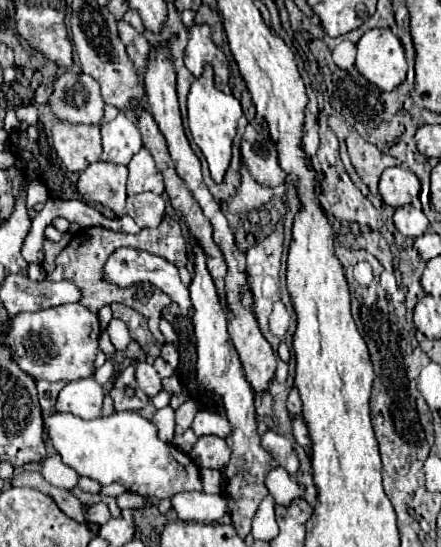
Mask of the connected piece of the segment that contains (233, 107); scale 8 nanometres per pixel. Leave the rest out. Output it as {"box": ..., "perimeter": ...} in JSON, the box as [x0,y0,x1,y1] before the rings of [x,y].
{"box":[187,64,241,182],"perimeter":[[[207,64],[203,74],[191,84],[189,98],[187,98],[187,118],[189,118],[189,130],[193,136],[193,142],[201,148],[209,170],[211,178],[215,182],[223,180],[223,174],[231,162],[231,142],[235,138],[237,130],[237,120],[241,118],[241,104],[237,98],[223,94],[213,86],[213,68]]]}

